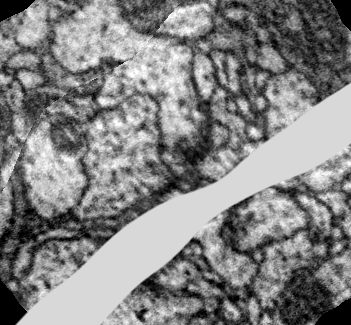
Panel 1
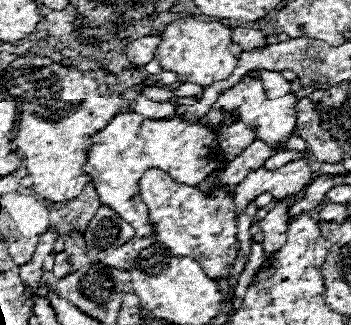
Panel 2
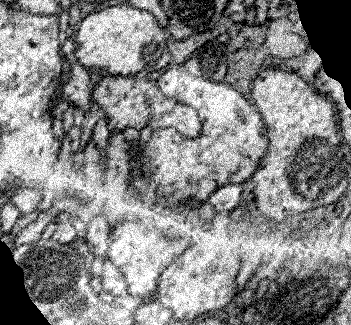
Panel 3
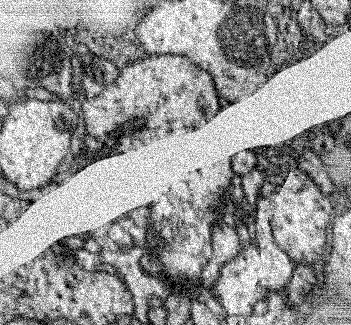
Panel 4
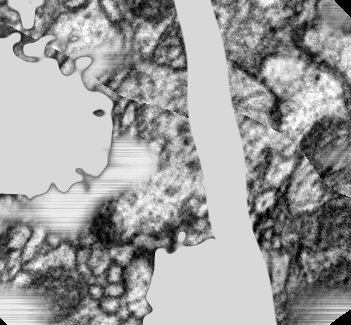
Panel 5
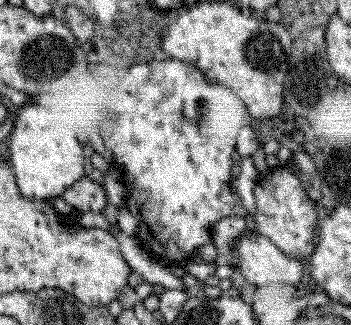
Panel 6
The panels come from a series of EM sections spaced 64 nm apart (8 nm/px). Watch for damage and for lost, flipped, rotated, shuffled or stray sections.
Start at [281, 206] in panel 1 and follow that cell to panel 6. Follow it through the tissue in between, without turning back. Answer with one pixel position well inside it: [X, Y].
[260, 263]

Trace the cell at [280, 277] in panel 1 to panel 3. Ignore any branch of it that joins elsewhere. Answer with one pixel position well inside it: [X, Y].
[66, 235]

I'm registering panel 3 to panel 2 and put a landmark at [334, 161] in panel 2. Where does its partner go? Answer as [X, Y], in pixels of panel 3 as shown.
[53, 227]

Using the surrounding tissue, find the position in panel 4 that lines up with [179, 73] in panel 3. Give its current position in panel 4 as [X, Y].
[94, 107]

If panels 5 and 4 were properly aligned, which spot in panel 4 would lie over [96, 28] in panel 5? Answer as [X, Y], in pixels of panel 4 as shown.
[29, 123]

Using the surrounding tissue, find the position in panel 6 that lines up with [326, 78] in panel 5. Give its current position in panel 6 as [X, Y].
[210, 9]

